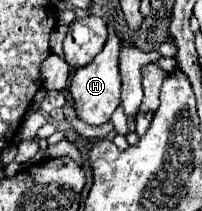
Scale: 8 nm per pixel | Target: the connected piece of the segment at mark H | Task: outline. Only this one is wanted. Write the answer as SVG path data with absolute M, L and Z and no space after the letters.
M110 19L108 23L108 41L104 45L104 49L84 67L80 67L72 81L70 81L70 95L76 103L76 113L82 121L90 123L90 125L102 125L106 121L110 121L110 115L114 113L114 109L120 105L120 47L122 47L122 39L116 31L114 19Z

